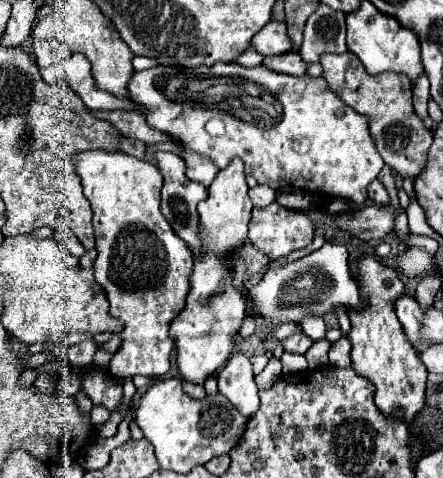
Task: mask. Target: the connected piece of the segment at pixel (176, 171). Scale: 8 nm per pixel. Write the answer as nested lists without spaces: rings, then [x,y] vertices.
[[[158,151],[158,153],[152,153],[152,159],[156,161],[156,167],[160,167],[160,173],[164,177],[162,203],[160,203],[162,215],[168,219],[168,223],[172,225],[176,235],[188,243],[192,253],[198,255],[200,239],[198,239],[198,211],[196,211],[196,207],[198,207],[200,201],[206,199],[206,187],[202,187],[200,183],[186,177],[186,167],[184,167],[184,163],[182,163],[182,159],[178,155]]]

